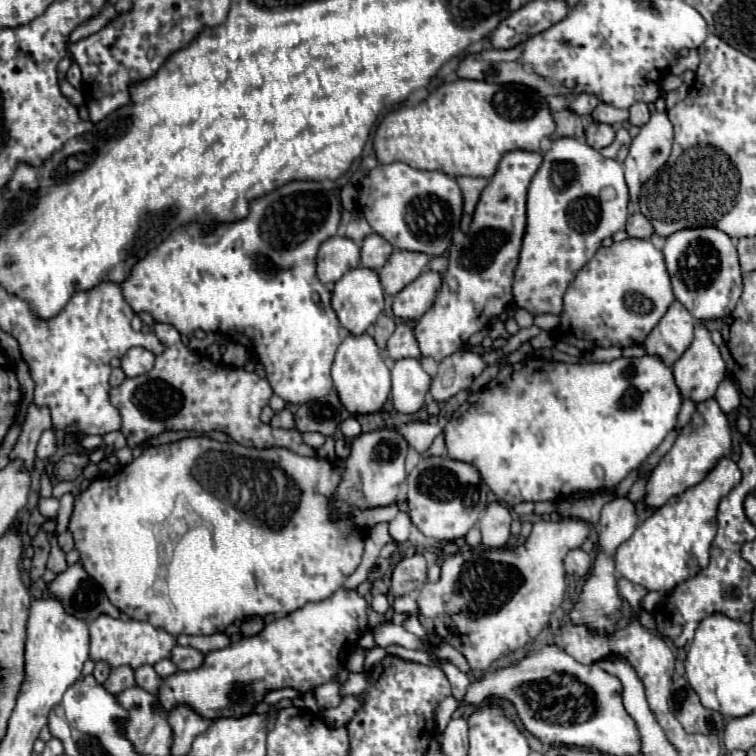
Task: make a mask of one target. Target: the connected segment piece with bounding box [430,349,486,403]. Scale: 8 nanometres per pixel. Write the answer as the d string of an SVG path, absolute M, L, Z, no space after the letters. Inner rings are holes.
M458 351L440 363L438 375L432 379L430 393L436 401L444 403L458 391L472 385L474 377L486 369L486 361L480 353Z

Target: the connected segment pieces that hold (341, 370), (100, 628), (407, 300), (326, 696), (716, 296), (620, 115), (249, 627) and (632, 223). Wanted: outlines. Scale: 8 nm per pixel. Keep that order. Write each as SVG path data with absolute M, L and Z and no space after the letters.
M346 335L344 341L340 343L334 365L332 365L332 379L334 387L340 395L342 405L352 413L352 415L364 415L364 413L374 413L382 409L390 395L390 369L384 363L384 357L374 341L372 335Z
M106 613L90 621L90 659L94 661L102 659L112 667L130 665L132 669L138 669L140 665L154 665L160 659L170 657L174 647L176 647L176 637L164 629L150 625L148 621L136 621L136 619L122 621Z
M424 271L416 281L412 281L406 289L394 295L392 311L396 317L404 321L418 321L434 303L438 289L442 285L442 273Z
M330 681L326 685L318 685L314 689L316 693L316 699L318 699L318 705L322 709L328 709L328 707L338 707L340 701L342 701L342 695L340 695L340 683L336 681Z
M714 227L680 229L666 237L662 249L676 299L700 321L728 317L742 295L742 275L732 239Z
M600 103L594 111L592 111L592 119L598 123L608 123L608 125L618 125L624 123L628 119L628 109L618 109L606 103Z
M252 617L252 619L246 619L240 629L242 629L242 635L256 635L256 633L262 631L262 627L264 627L264 619Z
M634 213L628 219L626 231L628 231L630 237L638 237L638 239L650 239L650 235L654 233L650 221L646 221L646 217L642 217L642 213Z

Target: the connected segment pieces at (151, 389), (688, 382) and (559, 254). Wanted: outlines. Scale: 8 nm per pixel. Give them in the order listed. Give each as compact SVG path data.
M156 323L156 335L166 341L166 351L156 357L156 365L142 377L124 379L122 385L110 389L110 403L122 417L120 431L124 433L128 447L148 443L166 431L224 431L236 443L256 449L284 447L298 455L312 457L316 451L308 447L296 429L274 429L260 421L260 411L268 405L274 395L270 383L256 373L248 373L238 367L226 367L212 363L206 355L192 353L180 341L180 333L172 325Z
M696 323L694 341L684 351L684 355L672 365L672 371L674 371L676 385L682 391L682 397L690 397L696 403L702 403L702 401L714 397L720 381L726 377L726 363L724 363L724 359L720 355L720 349L712 343L712 335L710 335L710 331L706 329L704 323Z
M562 137L552 143L528 187L528 221L520 259L514 269L514 303L532 315L560 315L566 285L598 251L602 239L624 229L626 209L624 169L588 143Z

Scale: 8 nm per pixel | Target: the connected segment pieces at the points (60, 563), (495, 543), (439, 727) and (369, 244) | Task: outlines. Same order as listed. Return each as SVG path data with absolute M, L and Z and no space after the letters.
M54 541L52 543L52 551L50 551L50 559L48 559L48 569L54 573L62 573L68 569L66 563L66 553L60 549L60 545Z
M492 501L488 509L482 513L478 527L482 531L482 543L488 549L500 549L510 539L510 523L514 515L512 509L502 505L500 501Z
M446 697L444 701L438 703L438 707L436 707L436 730L438 733L445 730L456 707L458 707L458 701L454 697Z
M378 233L368 235L362 241L362 265L370 269L380 269L392 255L392 245Z

